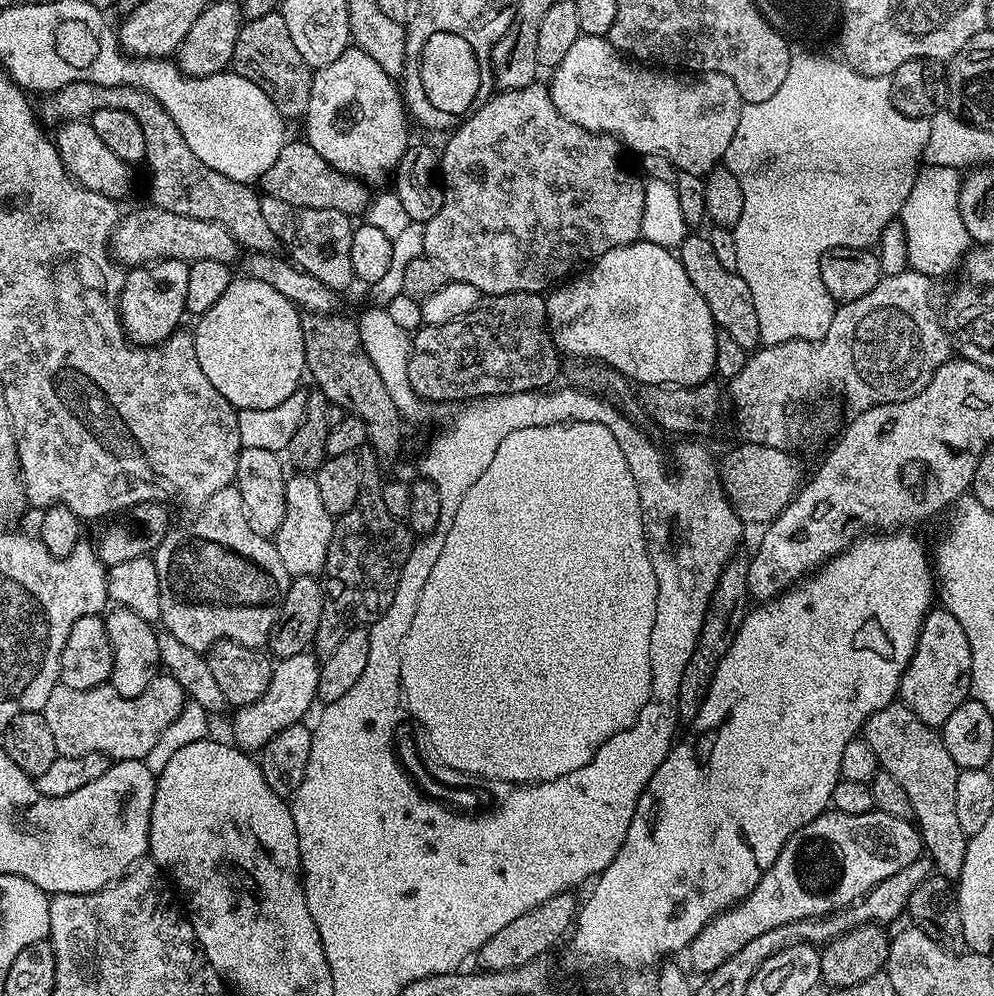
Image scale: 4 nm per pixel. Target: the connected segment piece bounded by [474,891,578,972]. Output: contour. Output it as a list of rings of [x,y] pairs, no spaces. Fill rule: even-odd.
[[[571,891],[559,892],[554,898],[542,902],[542,906],[534,906],[534,910],[526,910],[522,918],[514,918],[506,922],[505,928],[498,930],[494,938],[480,945],[474,957],[481,969],[489,972],[509,972],[527,964],[539,961],[547,948],[560,940],[560,935],[573,927],[578,915],[578,900],[572,897]]]

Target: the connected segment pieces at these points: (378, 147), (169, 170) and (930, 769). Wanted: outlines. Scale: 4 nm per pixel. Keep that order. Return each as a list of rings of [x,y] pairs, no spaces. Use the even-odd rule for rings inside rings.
[[[358,46],[347,48],[325,68],[315,69],[307,120],[307,142],[320,157],[339,172],[363,178],[372,186],[389,179],[410,143],[410,116],[397,81]]]
[[[70,82],[56,92],[47,93],[43,99],[40,108],[38,104],[39,115],[55,122],[88,118],[100,108],[121,108],[134,114],[134,118],[138,118],[138,126],[142,126],[142,135],[146,137],[143,163],[148,164],[148,176],[152,179],[148,184],[148,192],[152,195],[151,203],[155,207],[170,210],[170,214],[186,214],[186,218],[218,222],[230,230],[237,244],[252,252],[272,254],[277,251],[278,237],[274,230],[270,230],[266,218],[262,218],[260,196],[252,193],[253,189],[249,185],[239,184],[201,162],[198,154],[186,146],[186,138],[182,138],[182,130],[178,130],[174,118],[166,114],[166,110],[150,93],[125,84],[98,86],[94,82]]]
[[[902,702],[887,704],[868,717],[862,738],[874,750],[883,771],[894,774],[914,806],[914,823],[920,830],[920,842],[933,869],[949,882],[959,881],[964,873],[969,837],[958,823],[958,774],[954,758],[946,754],[939,731],[918,718]]]

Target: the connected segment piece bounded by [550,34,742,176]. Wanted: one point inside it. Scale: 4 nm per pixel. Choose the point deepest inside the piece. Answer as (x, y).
(692, 122)

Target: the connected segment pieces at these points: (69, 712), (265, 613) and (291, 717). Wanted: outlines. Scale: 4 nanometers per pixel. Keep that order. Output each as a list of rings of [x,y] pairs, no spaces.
[[[158,674],[134,698],[118,694],[108,684],[100,684],[90,690],[70,690],[70,686],[57,683],[46,698],[44,717],[50,726],[54,746],[62,756],[81,756],[91,752],[103,752],[113,761],[143,760],[150,754],[154,742],[162,738],[162,730],[178,718],[183,710],[186,697],[182,686],[167,674]]]
[[[235,486],[218,490],[218,494],[211,496],[193,516],[196,517],[189,524],[173,527],[154,551],[160,595],[159,623],[163,631],[174,634],[178,642],[201,654],[207,653],[220,640],[233,640],[247,648],[263,649],[279,618],[290,581],[286,566],[282,566],[282,558],[278,558],[275,543],[250,530],[250,522],[246,522],[242,510],[242,494]]]
[[[308,650],[281,659],[272,669],[270,686],[266,686],[266,694],[262,694],[262,698],[258,698],[245,708],[235,709],[236,717],[232,720],[233,738],[231,737],[235,747],[241,750],[259,750],[266,742],[270,742],[270,738],[274,738],[274,734],[278,734],[278,730],[286,730],[286,726],[301,723],[305,719],[304,715],[311,710],[312,704],[317,703],[320,665],[321,661]]]

